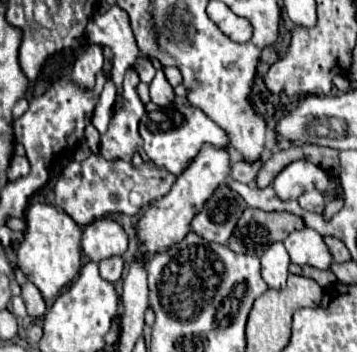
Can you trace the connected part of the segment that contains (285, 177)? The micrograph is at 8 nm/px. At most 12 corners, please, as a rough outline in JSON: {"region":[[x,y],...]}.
{"region":[[311,161],[289,163],[273,181],[279,199],[339,193],[339,179]]}

